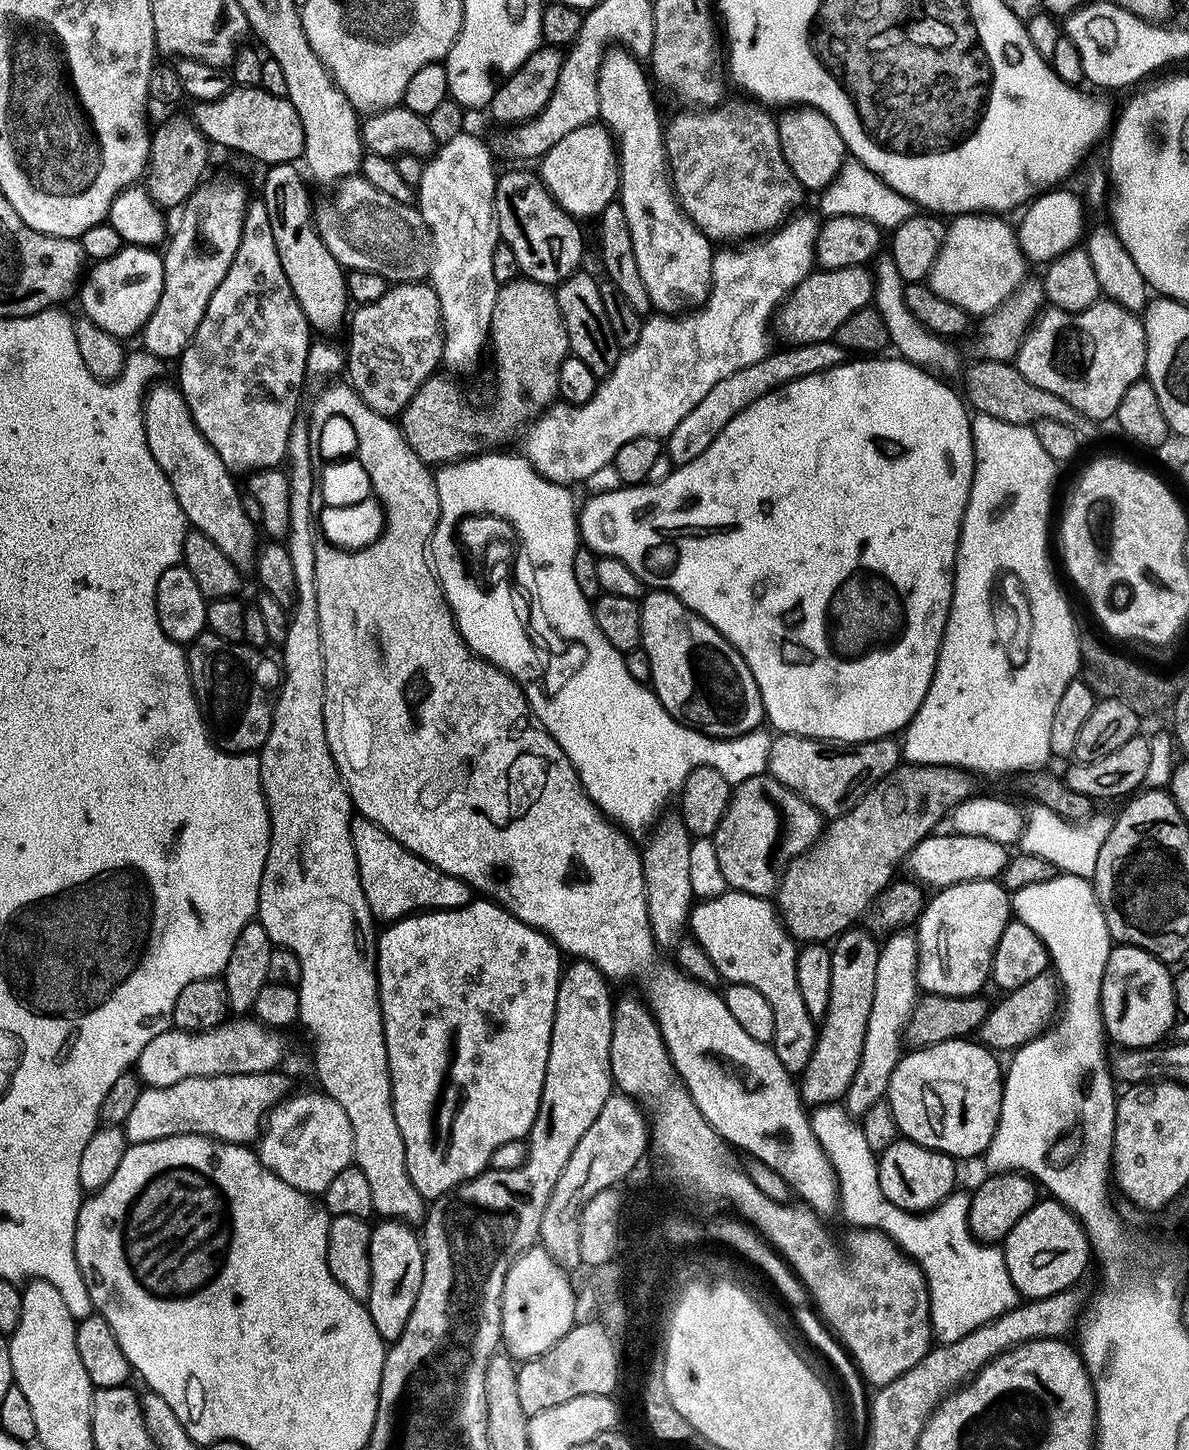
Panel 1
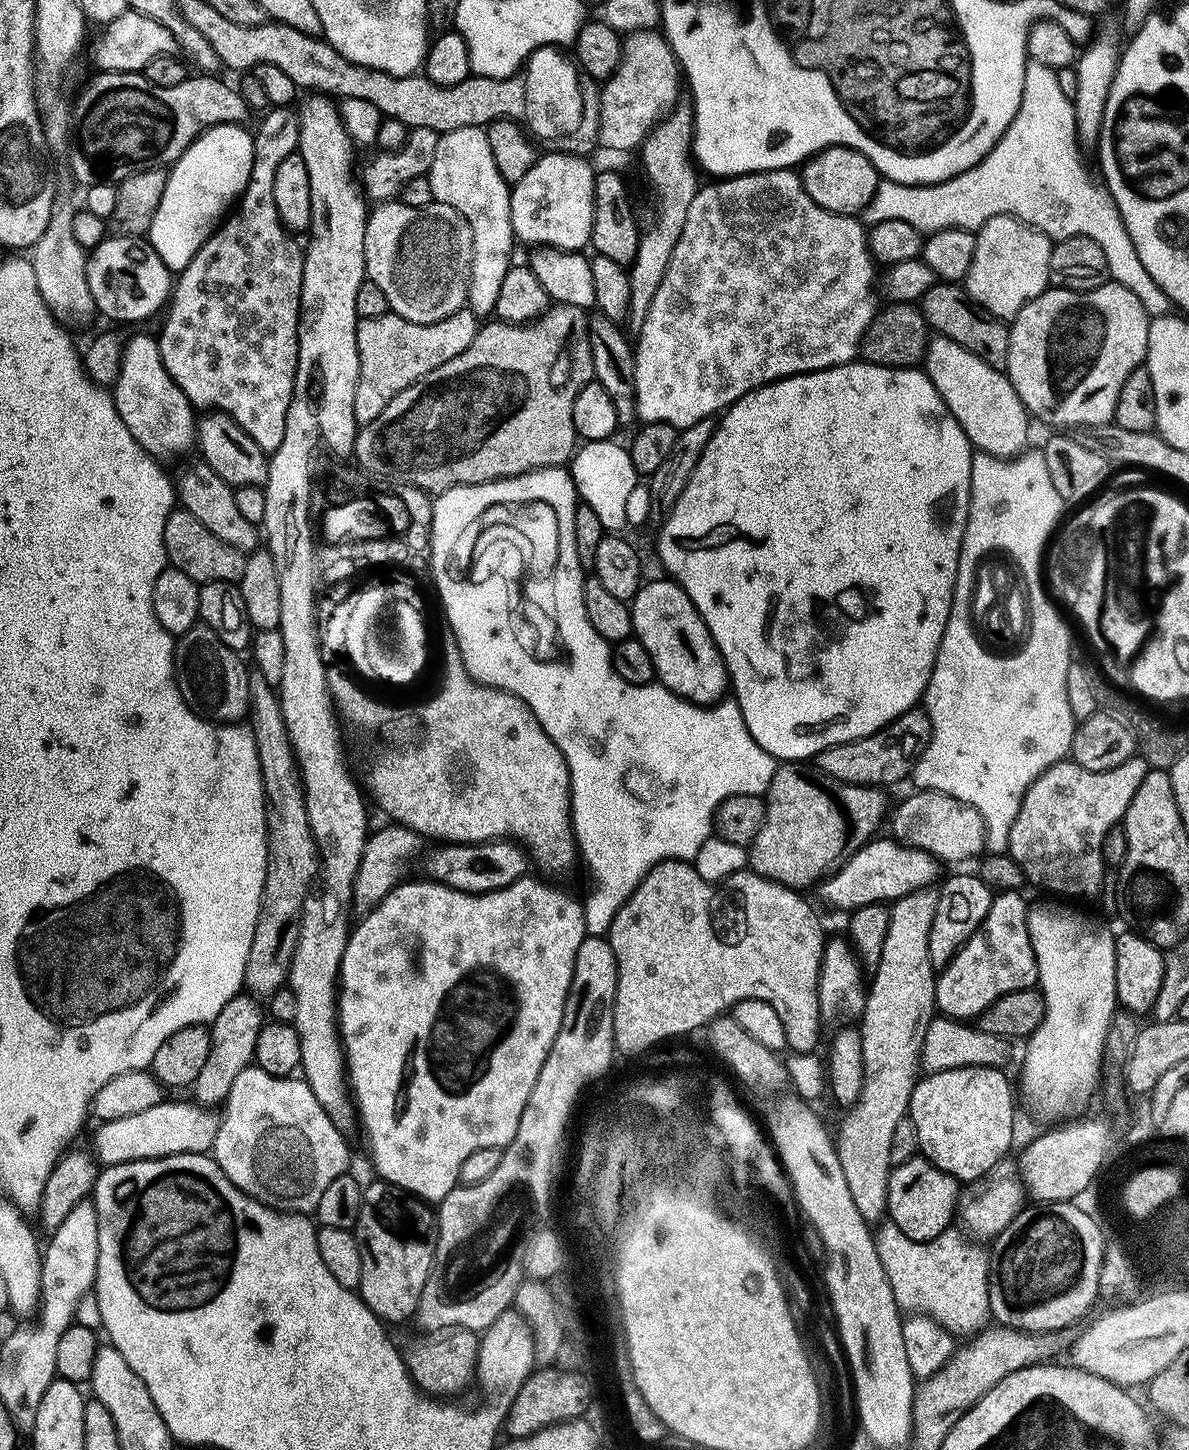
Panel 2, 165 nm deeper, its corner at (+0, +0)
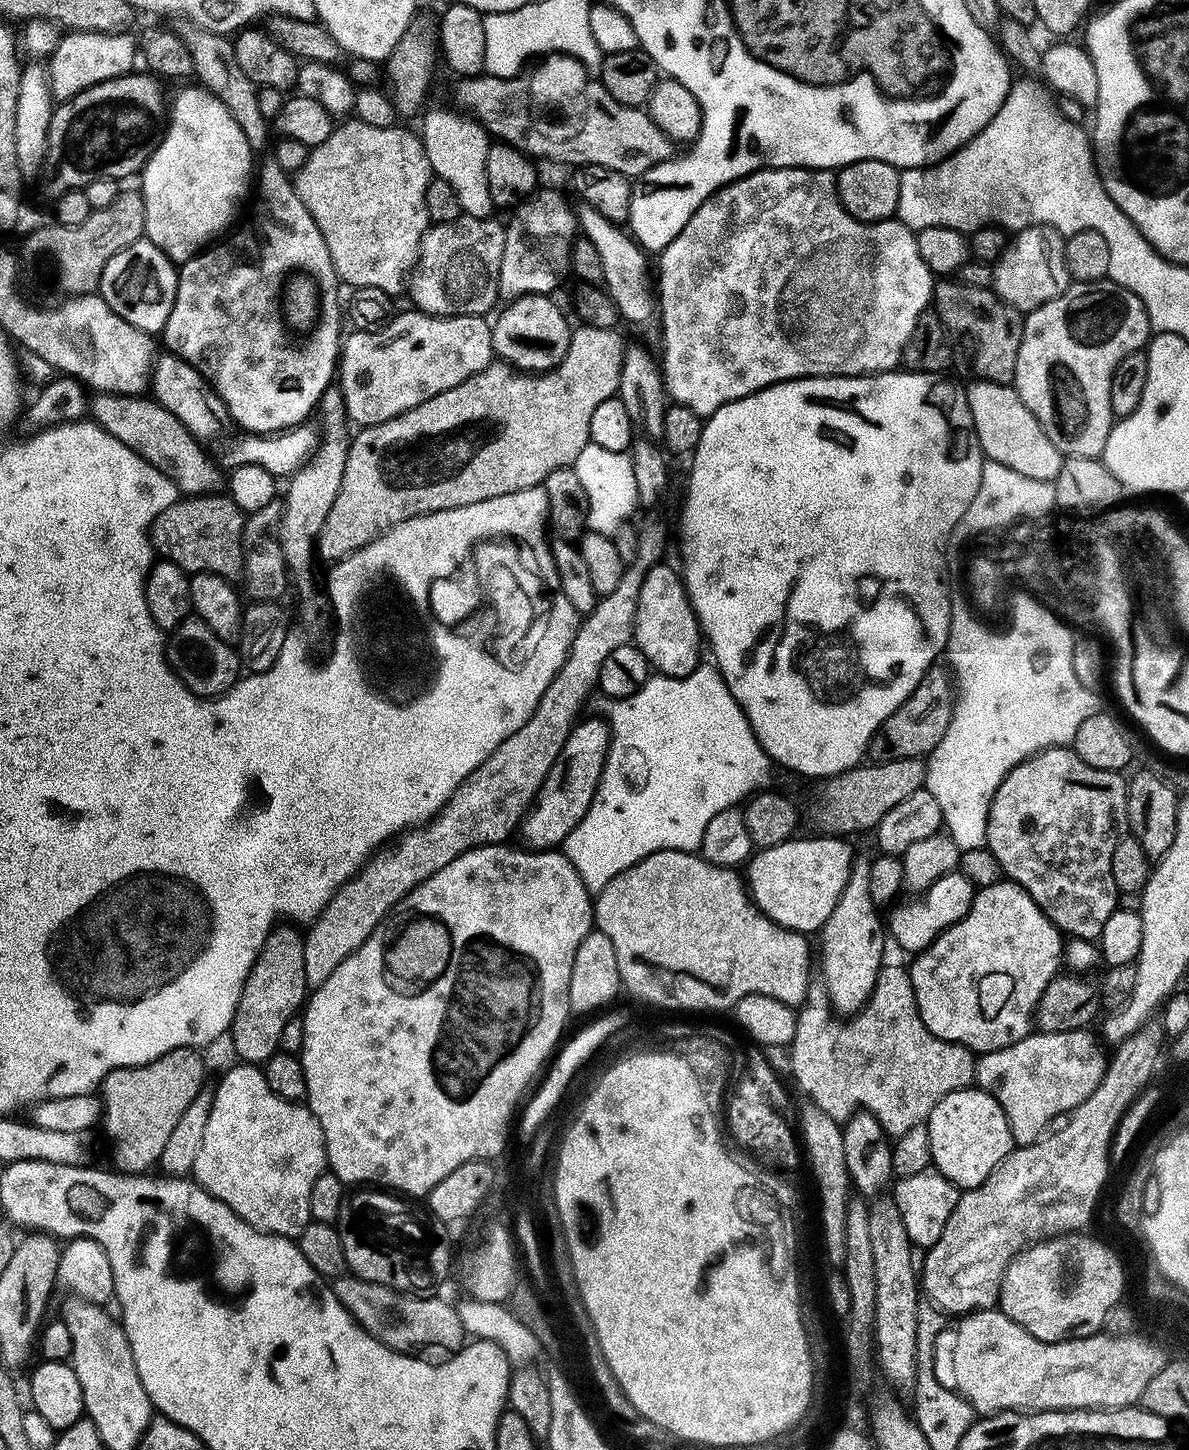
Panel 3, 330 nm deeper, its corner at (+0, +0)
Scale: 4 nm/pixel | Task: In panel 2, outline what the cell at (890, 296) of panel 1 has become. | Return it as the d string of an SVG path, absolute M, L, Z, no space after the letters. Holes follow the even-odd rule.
M933 335L928 341L928 349L922 361L922 370L930 378L934 390L938 390L942 402L946 402L950 414L954 414L958 426L962 426L973 449L979 450L985 456L1011 458L1020 455L1029 447L1028 420L1030 421L1030 413L1001 369L982 362L978 354L970 354L970 350L958 346L958 342L950 342L950 338Z

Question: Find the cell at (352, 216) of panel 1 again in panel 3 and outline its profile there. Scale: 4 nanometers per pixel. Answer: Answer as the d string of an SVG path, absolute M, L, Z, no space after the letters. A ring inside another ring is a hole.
M459 215L455 220L432 224L424 236L420 239L420 253L416 256L416 264L410 273L410 283L407 285L407 295L412 295L412 300L417 309L425 312L428 316L484 316L495 306L500 291L500 267L502 266L502 250L504 249L503 223L499 224L496 218L485 218L482 216Z

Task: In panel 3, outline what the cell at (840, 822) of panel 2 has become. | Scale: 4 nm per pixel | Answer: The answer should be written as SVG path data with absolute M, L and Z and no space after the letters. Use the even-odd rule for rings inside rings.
M919 756L864 762L848 772L829 776L823 781L824 793L816 800L816 820L825 833L837 838L851 837L851 832L864 832L875 829L880 820L898 802L910 798L910 794L924 788L926 764Z

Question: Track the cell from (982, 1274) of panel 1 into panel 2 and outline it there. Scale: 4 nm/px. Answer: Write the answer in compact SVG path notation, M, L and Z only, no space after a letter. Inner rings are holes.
M891 1222L881 1223L875 1229L874 1235L878 1258L882 1258L882 1270L886 1270L890 1290L894 1290L896 1306L901 1313L932 1316L945 1330L960 1338L981 1331L989 1323L988 1262L990 1256L985 1249L984 1252L980 1249L983 1247L979 1243L973 1242L960 1230L946 1231L938 1238L926 1242L914 1242L906 1238L906 1234L902 1234L902 1230L898 1230L898 1226Z

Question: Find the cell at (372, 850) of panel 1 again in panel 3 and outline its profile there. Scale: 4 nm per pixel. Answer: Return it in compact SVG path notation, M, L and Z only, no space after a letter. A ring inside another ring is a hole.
M607 719L583 720L573 724L572 733L566 738L554 766L550 766L550 774L546 774L544 785L538 790L532 807L524 814L518 832L524 835L523 843L529 849L559 849L570 830L574 830L574 826L586 818L594 802L612 734Z

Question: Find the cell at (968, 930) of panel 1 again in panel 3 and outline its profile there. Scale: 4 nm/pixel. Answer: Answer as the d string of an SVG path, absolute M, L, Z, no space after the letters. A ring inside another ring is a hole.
M958 870L938 878L934 886L930 886L923 894L908 898L905 904L897 903L891 909L892 917L887 917L886 928L892 936L911 954L919 954L929 948L954 922L958 922L970 910L974 886ZM900 904L900 905L899 905ZM897 907L897 908L896 908ZM896 908L896 909L895 909Z

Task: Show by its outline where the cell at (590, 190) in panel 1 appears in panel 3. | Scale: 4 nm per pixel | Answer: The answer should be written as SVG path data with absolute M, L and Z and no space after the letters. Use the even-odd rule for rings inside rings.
M537 191L511 213L512 221L507 221L499 291L505 301L512 301L522 295L555 293L564 271L569 271L573 241L578 236L578 225L573 205L568 205L556 192L559 191Z

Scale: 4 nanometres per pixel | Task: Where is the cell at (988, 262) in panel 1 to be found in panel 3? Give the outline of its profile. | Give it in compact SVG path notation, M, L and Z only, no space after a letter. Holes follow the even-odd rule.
M1031 224L1029 228L1019 229L992 265L992 288L996 295L1021 314L1032 312L1038 306L1064 295L1070 288L1064 241L1065 237L1044 224Z

